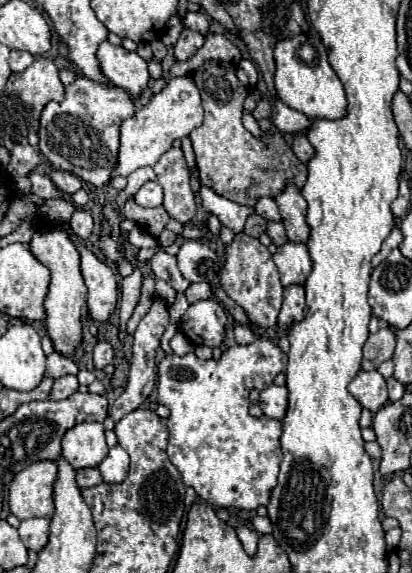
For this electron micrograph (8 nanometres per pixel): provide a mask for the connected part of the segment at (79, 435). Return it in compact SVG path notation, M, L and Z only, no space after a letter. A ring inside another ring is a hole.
M98 422L76 424L62 442L62 456L74 468L96 468L108 454L104 426Z

